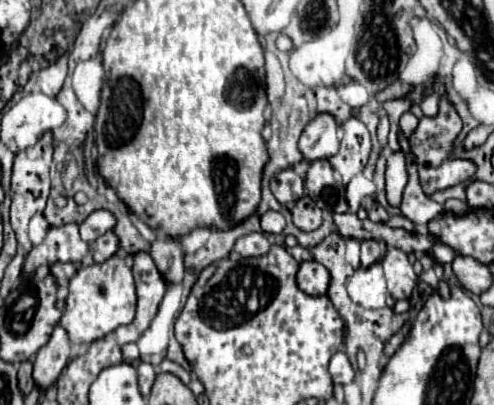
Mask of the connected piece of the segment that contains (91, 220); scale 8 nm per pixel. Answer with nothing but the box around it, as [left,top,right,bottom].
[79,211,115,243]

